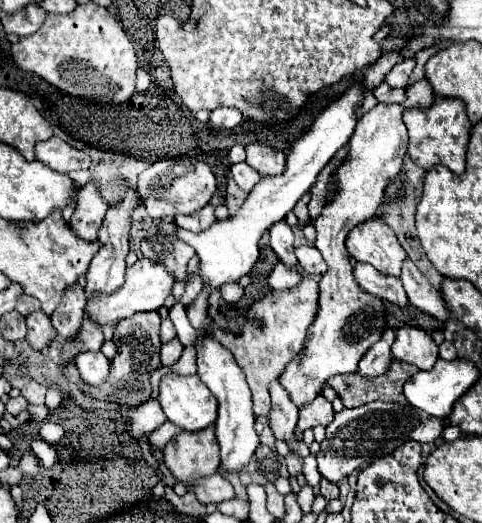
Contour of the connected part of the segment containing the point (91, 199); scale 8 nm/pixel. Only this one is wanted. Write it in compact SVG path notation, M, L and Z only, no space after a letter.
M89 182L87 186L81 188L79 200L77 200L77 210L75 210L73 218L69 220L73 232L83 240L97 240L97 230L101 228L105 210L107 210L107 204L105 204L97 184Z

